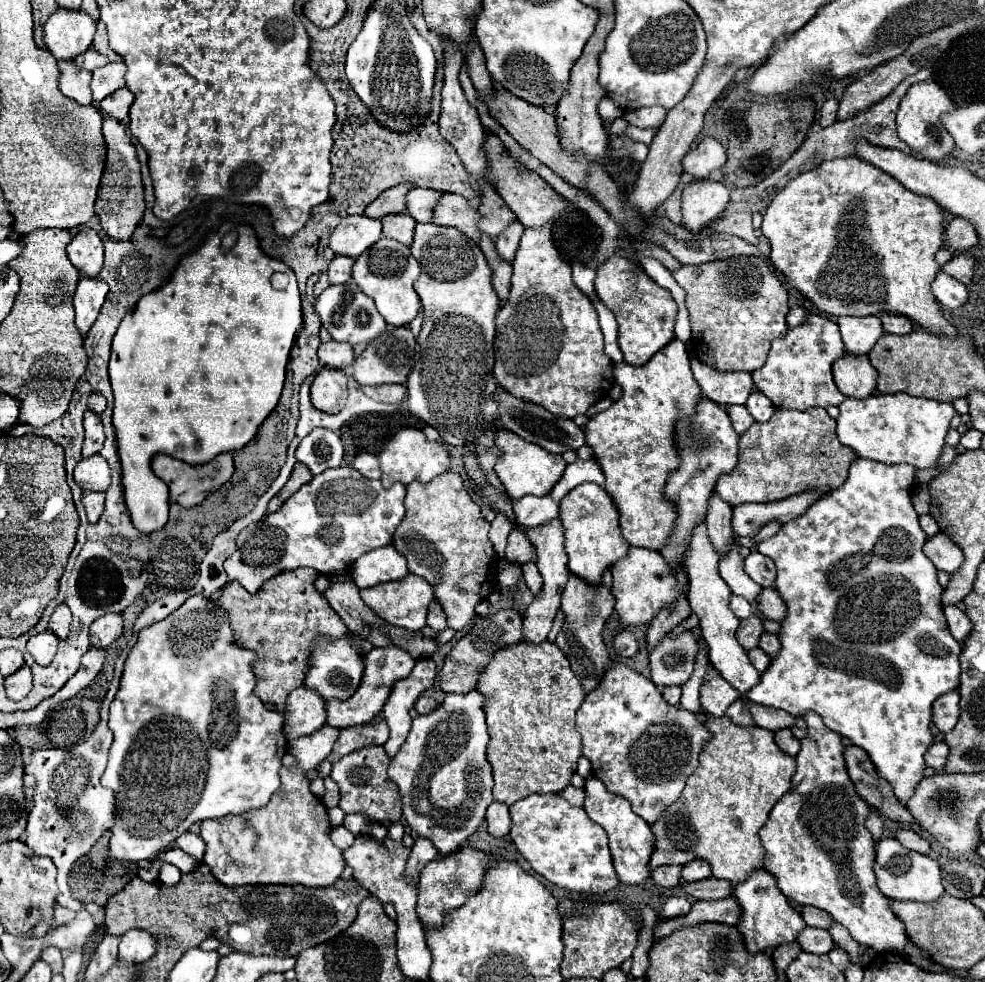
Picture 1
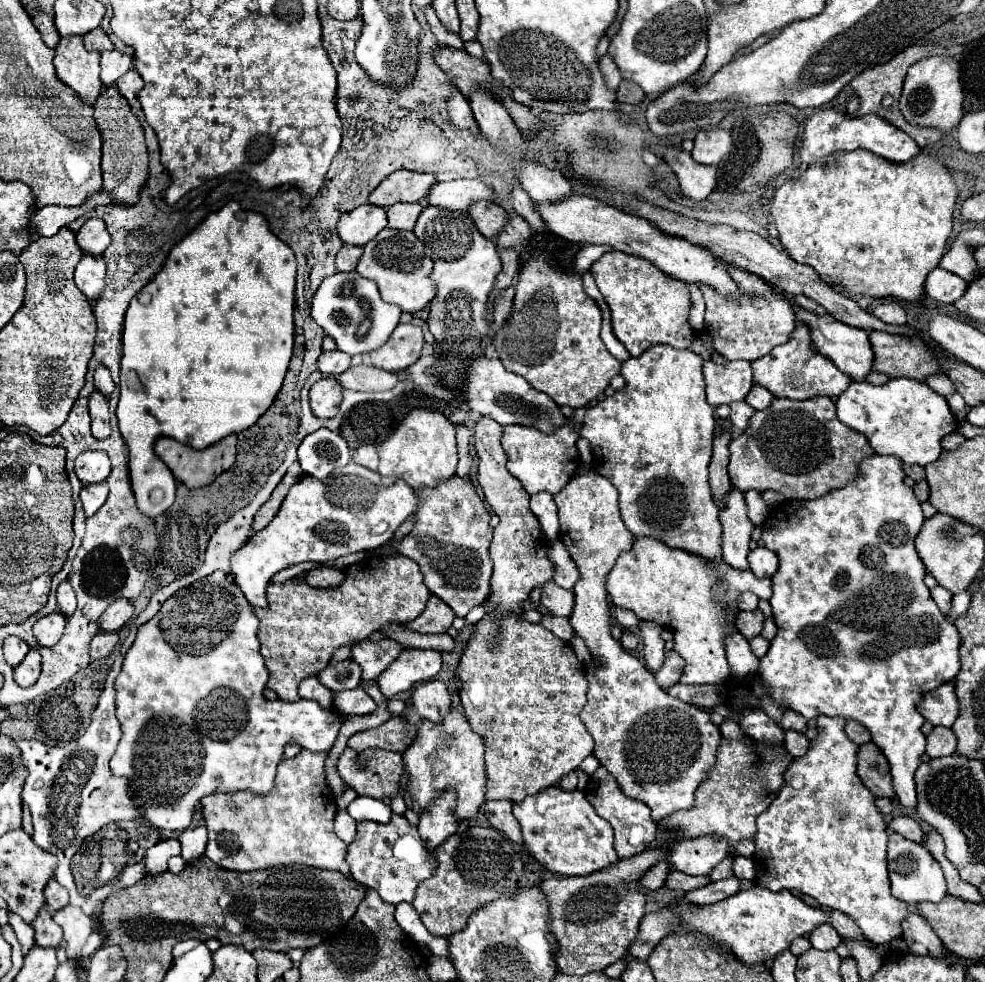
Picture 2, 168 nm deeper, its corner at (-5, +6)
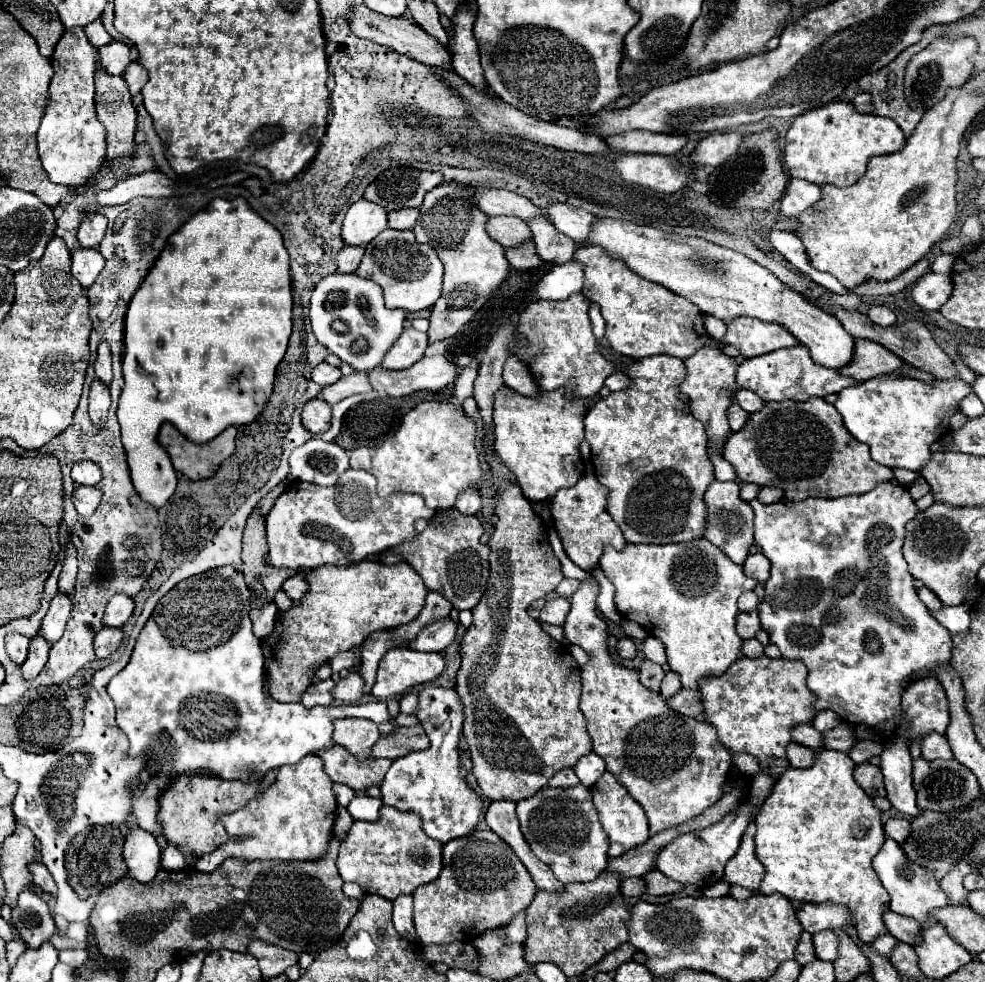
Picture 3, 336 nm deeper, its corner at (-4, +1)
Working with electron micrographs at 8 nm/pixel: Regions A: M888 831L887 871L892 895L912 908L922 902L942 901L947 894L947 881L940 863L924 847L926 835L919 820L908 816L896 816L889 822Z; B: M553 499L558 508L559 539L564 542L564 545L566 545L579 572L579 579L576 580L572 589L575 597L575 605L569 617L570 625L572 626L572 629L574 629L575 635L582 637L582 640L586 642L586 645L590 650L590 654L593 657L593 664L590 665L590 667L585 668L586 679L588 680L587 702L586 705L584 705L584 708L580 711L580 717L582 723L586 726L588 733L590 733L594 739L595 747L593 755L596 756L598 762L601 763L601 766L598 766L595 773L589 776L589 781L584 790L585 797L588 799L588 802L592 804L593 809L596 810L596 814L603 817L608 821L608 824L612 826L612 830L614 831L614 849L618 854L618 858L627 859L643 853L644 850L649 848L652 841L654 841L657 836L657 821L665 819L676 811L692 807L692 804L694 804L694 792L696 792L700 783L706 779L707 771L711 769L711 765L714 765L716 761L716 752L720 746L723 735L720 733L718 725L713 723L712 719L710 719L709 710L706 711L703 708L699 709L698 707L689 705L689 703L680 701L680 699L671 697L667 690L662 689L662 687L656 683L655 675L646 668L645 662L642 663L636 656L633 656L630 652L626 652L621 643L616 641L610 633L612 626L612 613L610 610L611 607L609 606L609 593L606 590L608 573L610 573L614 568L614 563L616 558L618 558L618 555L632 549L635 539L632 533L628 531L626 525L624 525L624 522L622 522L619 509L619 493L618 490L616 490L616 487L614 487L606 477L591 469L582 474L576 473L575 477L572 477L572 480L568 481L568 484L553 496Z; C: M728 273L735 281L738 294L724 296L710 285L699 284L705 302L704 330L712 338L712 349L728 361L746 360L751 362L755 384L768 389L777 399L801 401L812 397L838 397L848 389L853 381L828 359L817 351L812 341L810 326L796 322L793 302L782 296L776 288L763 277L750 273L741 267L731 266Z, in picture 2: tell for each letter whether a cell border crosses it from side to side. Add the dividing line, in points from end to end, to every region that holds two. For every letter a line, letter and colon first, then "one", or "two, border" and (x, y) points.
A: two, border (889, 831), (898, 832), (905, 838), (922, 844)
B: two, border (601, 766), (625, 794), (641, 800), (649, 808), (650, 816), (656, 822)
C: two, border (797, 322), (788, 338), (782, 344), (774, 346), (766, 354), (751, 362)

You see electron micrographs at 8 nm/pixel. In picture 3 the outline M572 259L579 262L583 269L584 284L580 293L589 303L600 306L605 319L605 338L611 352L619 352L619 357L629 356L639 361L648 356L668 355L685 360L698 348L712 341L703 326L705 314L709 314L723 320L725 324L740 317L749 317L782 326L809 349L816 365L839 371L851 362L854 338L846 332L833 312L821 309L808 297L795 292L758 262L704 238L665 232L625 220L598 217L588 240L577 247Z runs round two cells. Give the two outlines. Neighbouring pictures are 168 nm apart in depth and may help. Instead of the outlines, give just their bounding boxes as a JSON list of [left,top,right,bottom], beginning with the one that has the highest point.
[[583,217,854,371],[572,245,712,361]]

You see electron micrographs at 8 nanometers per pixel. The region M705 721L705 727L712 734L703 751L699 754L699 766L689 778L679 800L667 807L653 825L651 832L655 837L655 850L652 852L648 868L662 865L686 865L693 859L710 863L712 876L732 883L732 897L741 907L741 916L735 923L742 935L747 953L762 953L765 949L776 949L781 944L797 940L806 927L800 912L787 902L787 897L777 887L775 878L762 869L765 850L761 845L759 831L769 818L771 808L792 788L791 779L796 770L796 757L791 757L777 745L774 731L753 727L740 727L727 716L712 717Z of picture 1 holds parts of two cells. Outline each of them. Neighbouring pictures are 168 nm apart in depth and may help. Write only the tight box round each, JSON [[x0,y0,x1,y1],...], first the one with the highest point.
[[648,716,796,886],[732,869,806,953]]

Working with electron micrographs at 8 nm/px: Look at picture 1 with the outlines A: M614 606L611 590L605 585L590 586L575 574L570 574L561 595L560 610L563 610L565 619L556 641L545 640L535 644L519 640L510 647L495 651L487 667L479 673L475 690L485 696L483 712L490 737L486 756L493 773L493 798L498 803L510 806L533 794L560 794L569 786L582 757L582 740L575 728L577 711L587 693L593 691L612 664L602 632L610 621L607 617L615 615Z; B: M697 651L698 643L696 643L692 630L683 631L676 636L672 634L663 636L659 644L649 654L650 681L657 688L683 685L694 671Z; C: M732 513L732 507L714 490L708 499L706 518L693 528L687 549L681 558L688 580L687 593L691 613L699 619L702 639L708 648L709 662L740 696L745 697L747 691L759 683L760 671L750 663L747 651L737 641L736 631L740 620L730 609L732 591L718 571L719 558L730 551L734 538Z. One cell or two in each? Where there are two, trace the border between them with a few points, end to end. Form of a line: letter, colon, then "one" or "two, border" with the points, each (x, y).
A: two, border (554, 641), (568, 660), (572, 673), (586, 693)
B: one
C: two, border (706, 518), (706, 531), (709, 540), (720, 555)

